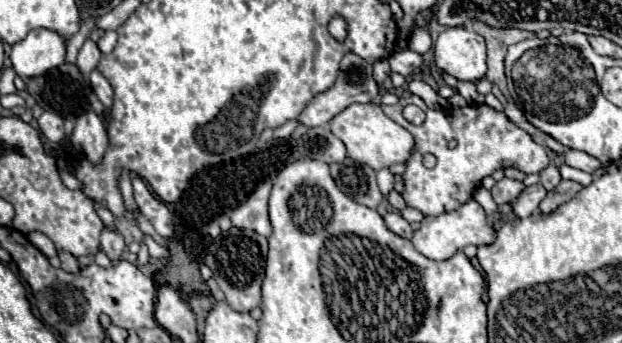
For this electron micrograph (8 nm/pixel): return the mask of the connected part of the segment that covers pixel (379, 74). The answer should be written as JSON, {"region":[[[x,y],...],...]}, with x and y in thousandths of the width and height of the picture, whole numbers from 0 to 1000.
{"region":[[[611,172],[601,184],[601,236],[608,242],[608,254],[617,248],[617,236],[624,230],[627,219],[627,190],[624,190],[624,172]]]}

